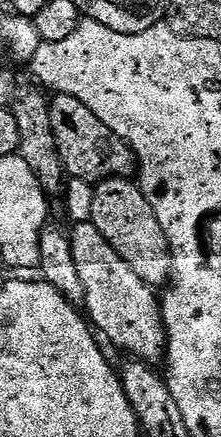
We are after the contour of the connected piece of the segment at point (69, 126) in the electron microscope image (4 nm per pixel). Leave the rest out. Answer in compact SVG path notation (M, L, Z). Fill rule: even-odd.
M54 93L49 106L58 154L70 179L78 178L81 182L96 184L109 178L132 179L138 173L137 157L133 155L129 143L111 132L111 128L107 128L107 124L103 124L103 120L99 120L99 116L95 116L95 112L87 108L87 104L83 104L83 100Z

